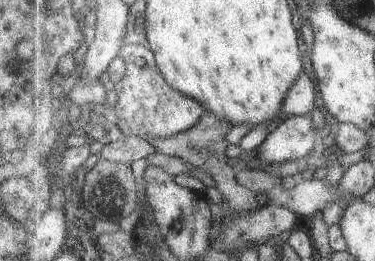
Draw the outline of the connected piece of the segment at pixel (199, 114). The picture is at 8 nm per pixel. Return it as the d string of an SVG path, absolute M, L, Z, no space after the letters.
M132 38L128 45L121 49L119 56L126 63L124 78L115 87L115 91L118 93L115 109L123 136L139 135L142 137L156 136L157 138L177 136L177 134L197 126L201 122L201 118L209 114L209 110L201 102L181 94L167 82L151 46L144 46L137 38Z

